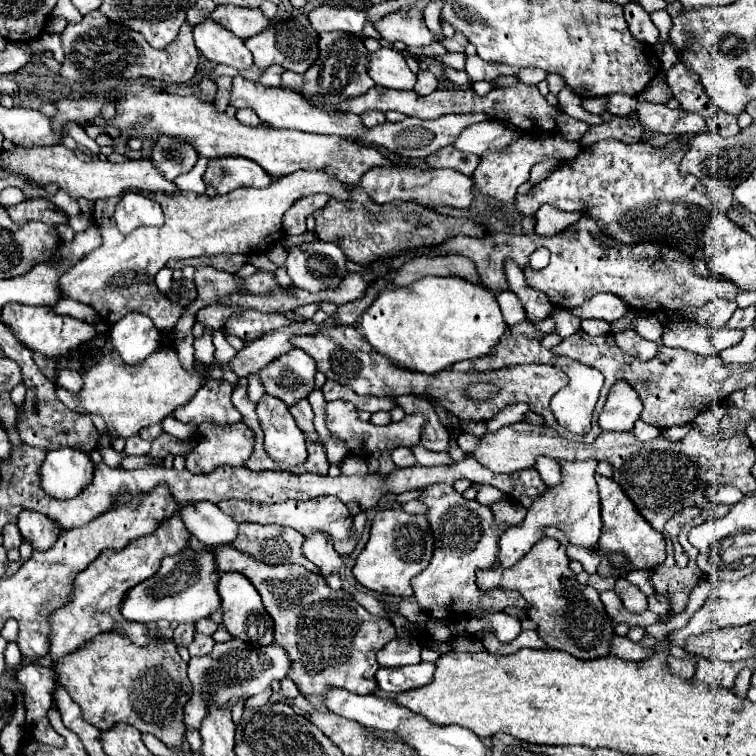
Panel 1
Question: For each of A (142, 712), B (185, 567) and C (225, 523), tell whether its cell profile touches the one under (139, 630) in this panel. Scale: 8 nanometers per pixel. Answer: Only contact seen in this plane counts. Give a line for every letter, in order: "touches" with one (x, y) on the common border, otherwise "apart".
A: touches (102, 634)
B: touches (143, 581)
C: touches (184, 526)

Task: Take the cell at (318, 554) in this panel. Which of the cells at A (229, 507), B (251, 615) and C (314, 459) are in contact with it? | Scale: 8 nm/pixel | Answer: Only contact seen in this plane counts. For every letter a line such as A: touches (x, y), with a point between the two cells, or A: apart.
A: touches (331, 539)
B: apart
C: apart

